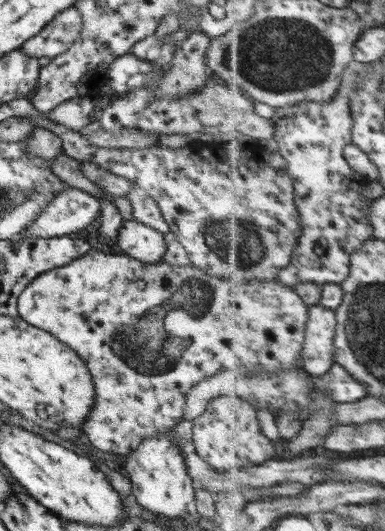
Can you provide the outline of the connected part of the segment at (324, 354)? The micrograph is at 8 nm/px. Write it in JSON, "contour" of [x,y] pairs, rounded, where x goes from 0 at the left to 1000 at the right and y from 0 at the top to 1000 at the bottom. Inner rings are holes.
{"contour":[[[834,574],[805,580],[800,627],[782,682],[808,708],[849,706],[868,689],[875,627],[875,591]]]}

